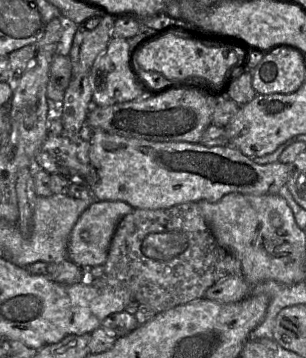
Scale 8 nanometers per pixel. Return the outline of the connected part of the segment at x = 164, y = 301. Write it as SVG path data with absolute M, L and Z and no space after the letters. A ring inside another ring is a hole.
M199 202L162 209L139 209L125 215L113 235L104 271L111 287L127 289L136 304L146 304L157 313L203 298L207 289L229 276L243 276L240 261L220 246L208 227Z

